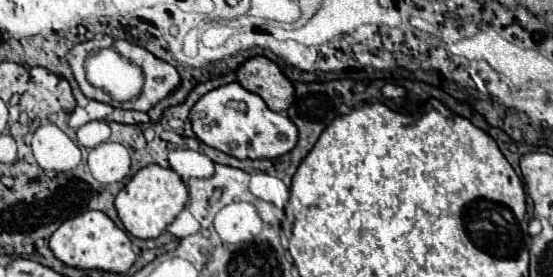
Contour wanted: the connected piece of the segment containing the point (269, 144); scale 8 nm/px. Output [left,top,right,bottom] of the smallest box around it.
[189,83,299,159]

